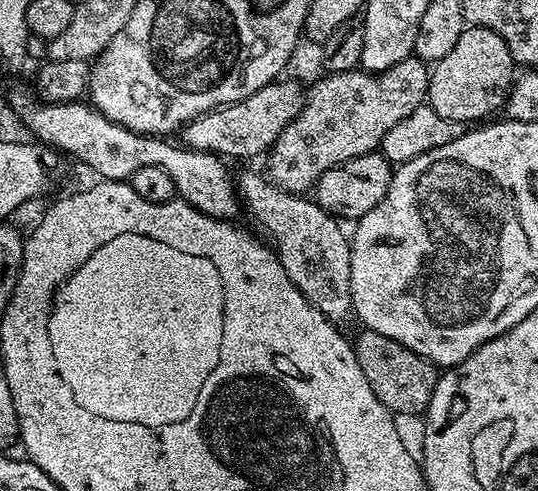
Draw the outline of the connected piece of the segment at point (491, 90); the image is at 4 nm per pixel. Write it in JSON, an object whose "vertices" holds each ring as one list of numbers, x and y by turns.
{"vertices":[[472,25,462,30,460,39,456,39,456,47,452,47,444,59,433,62,428,103,445,121,482,123,505,106,515,76,516,62,508,51,508,43,504,43,496,31]]}

